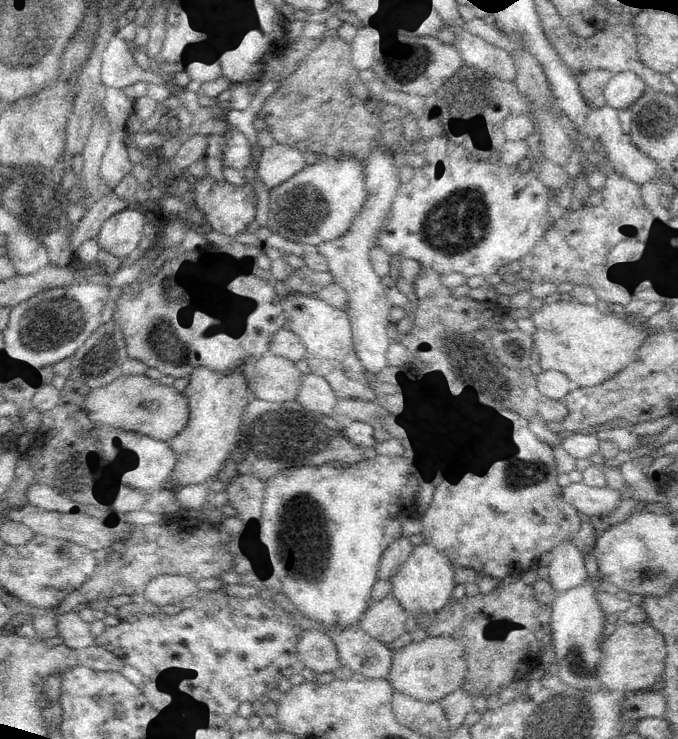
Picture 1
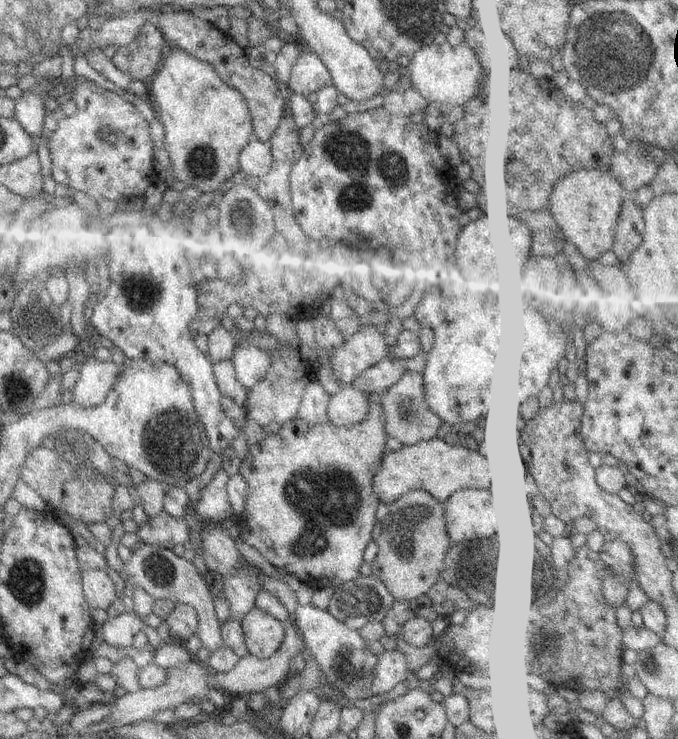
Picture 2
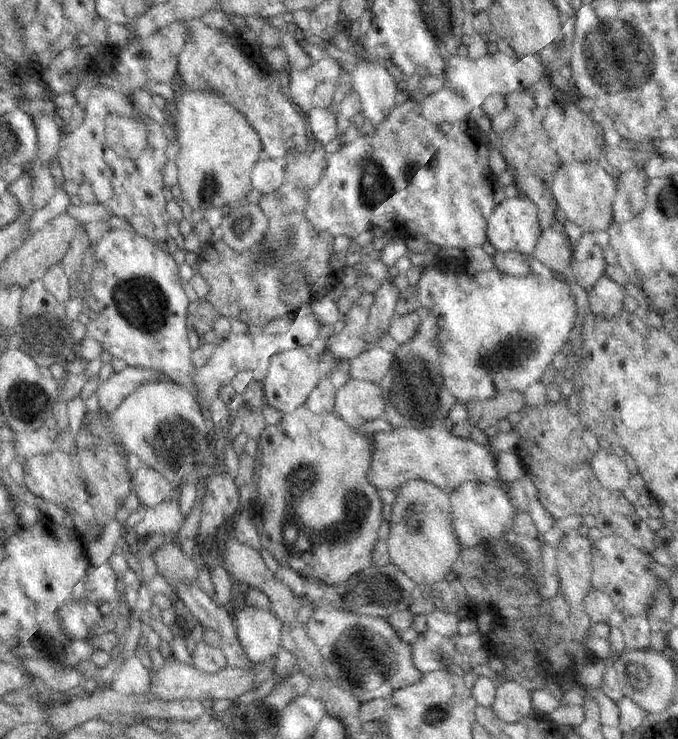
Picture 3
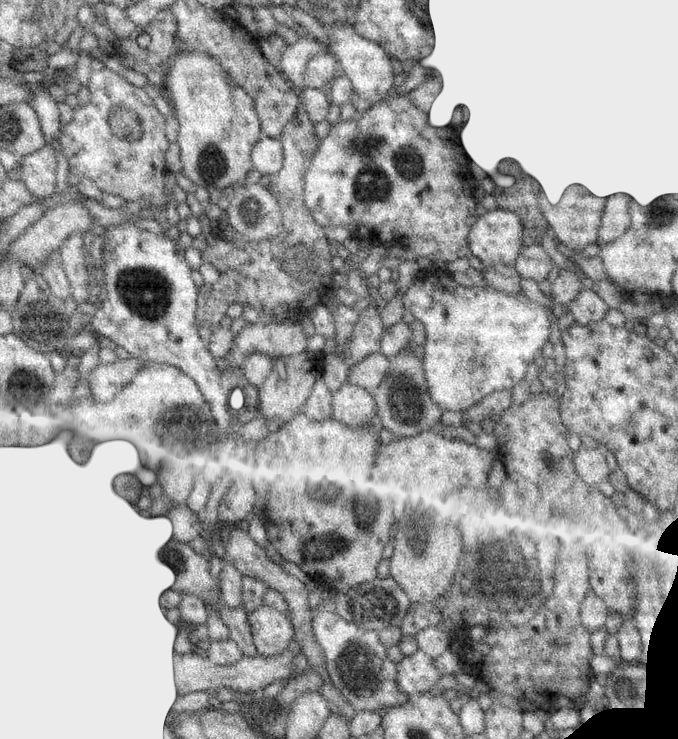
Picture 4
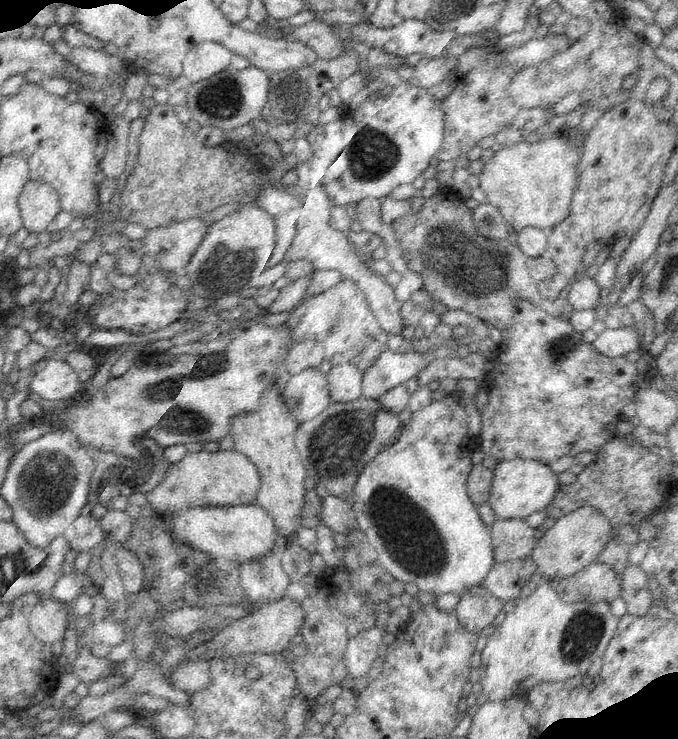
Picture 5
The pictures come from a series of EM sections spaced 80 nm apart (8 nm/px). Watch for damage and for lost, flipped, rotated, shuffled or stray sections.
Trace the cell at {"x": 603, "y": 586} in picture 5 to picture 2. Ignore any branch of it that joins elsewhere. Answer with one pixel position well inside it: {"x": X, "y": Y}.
{"x": 630, "y": 228}

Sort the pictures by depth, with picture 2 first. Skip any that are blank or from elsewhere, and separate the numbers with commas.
2, 4, 3, 1, 5

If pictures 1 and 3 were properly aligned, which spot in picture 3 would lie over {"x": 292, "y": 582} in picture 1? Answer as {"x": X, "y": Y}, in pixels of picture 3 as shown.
{"x": 557, "y": 349}

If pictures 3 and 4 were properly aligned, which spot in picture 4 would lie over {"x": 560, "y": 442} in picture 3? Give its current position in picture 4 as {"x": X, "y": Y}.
{"x": 545, "y": 440}

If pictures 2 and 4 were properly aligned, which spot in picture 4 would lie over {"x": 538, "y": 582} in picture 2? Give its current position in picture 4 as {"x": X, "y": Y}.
{"x": 519, "y": 591}

